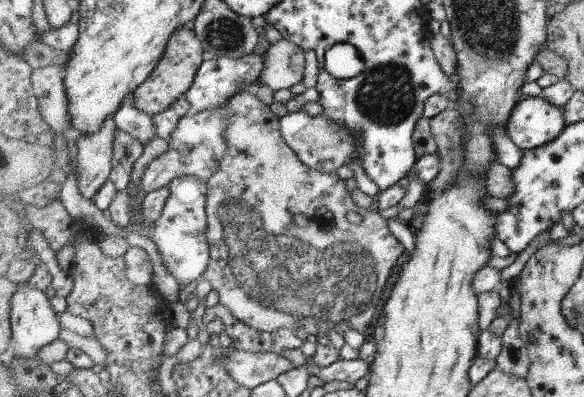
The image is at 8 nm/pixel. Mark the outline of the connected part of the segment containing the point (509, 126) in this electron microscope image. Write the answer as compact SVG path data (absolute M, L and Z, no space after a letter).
M543 95L524 97L515 106L505 124L509 138L521 150L541 147L557 139L567 124L563 108L556 107Z

